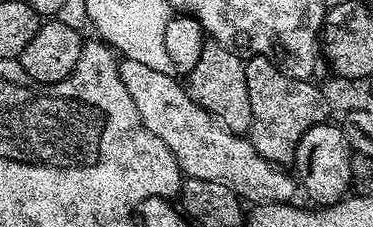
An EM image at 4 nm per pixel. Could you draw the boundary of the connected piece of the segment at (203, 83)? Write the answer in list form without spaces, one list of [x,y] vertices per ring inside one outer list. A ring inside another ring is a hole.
[[[215,41],[205,42],[202,53],[198,57],[198,65],[186,77],[188,96],[202,109],[210,112],[214,118],[236,135],[247,136],[252,114],[250,113],[250,97],[246,93],[245,60],[231,47],[223,47]]]

